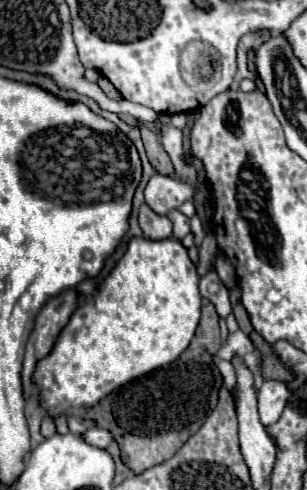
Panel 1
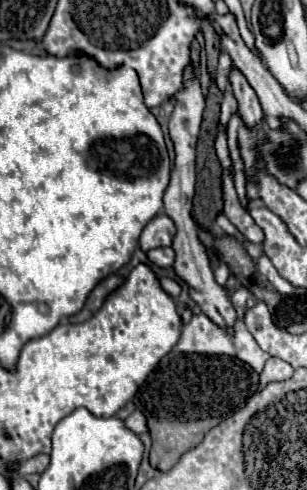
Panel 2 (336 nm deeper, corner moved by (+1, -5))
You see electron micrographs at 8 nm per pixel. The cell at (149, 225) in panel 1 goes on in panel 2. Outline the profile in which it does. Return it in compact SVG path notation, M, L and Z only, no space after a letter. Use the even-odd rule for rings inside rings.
M155 248L155 250L149 250L147 252L149 260L161 268L167 268L173 264L175 260L175 254L173 254L173 248Z

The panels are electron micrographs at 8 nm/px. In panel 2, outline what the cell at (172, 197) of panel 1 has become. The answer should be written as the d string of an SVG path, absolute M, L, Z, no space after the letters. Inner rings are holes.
M159 214L145 226L139 246L145 252L151 248L159 248L159 246L171 246L173 236L175 236L173 220L167 214Z

